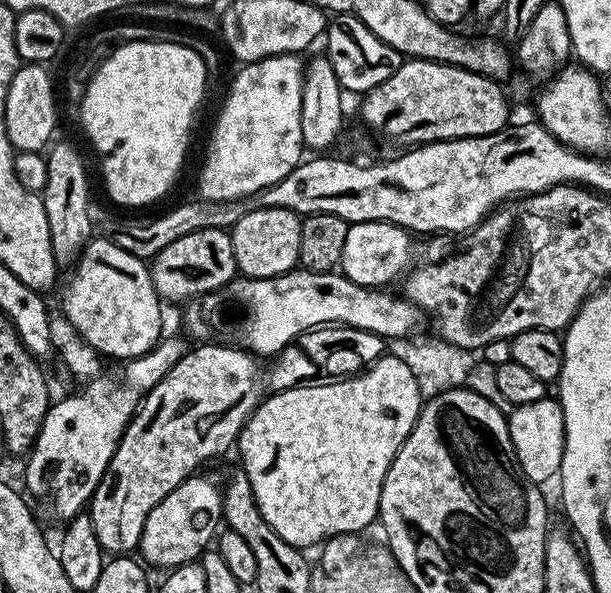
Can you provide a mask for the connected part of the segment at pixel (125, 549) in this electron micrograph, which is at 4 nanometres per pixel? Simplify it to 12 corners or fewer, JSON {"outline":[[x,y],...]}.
{"outline":[[204,342],[142,397],[88,505],[103,553],[235,447],[257,359]]}

